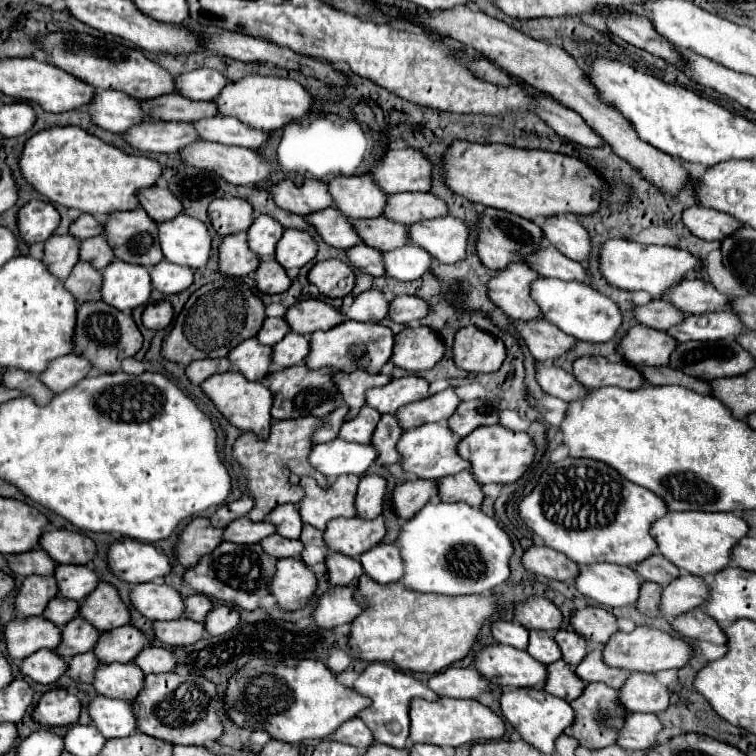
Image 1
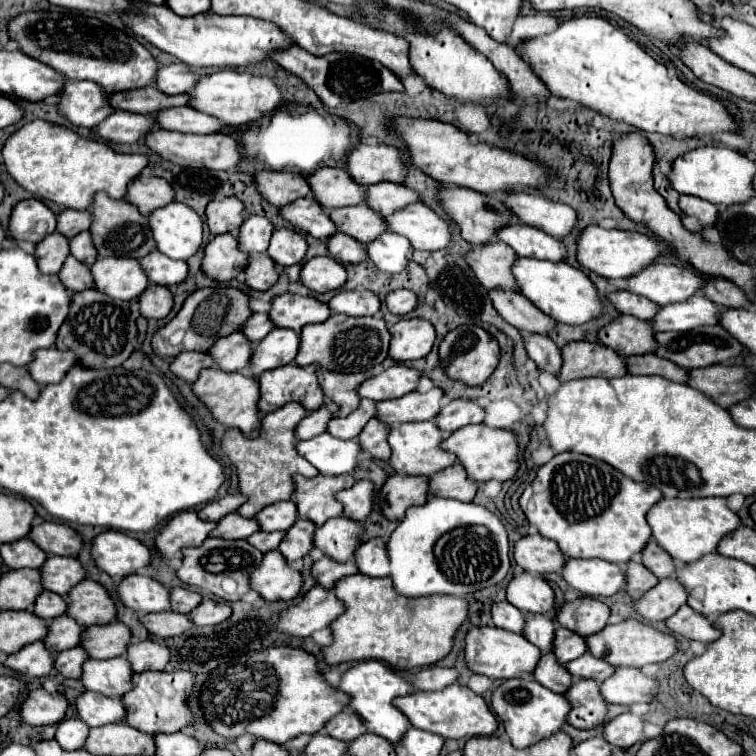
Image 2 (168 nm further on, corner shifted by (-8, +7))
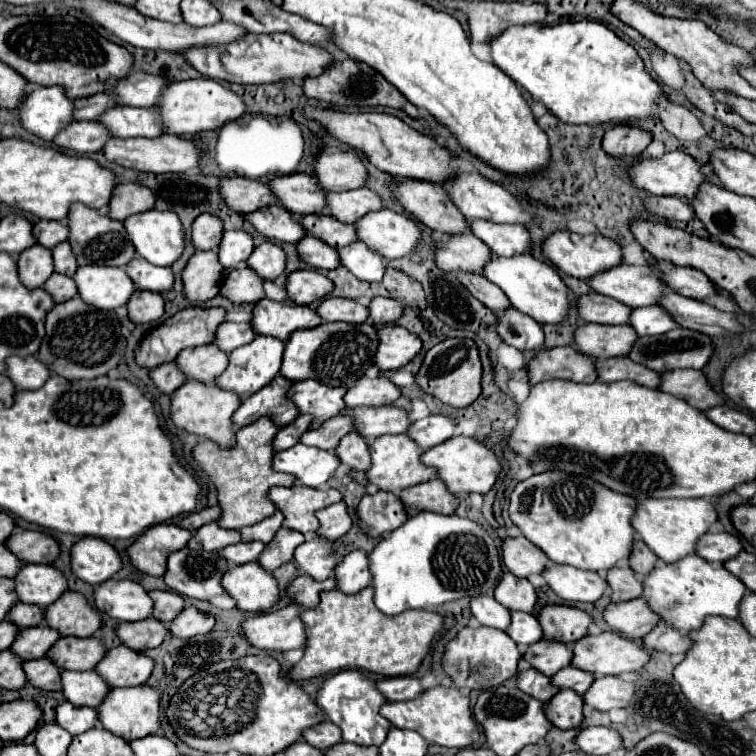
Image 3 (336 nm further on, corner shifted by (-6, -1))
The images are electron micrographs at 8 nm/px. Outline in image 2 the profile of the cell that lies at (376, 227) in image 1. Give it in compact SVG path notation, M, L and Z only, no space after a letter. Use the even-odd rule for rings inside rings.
M365 204L329 210L327 216L333 220L333 224L337 226L339 232L355 238L361 244L375 240L379 234L383 234L387 230L385 220Z

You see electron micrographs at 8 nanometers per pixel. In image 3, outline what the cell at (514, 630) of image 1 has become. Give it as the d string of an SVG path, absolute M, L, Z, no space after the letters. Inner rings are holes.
M489 596L473 598L471 612L483 626L489 626L489 628L507 630L511 624L511 612L505 606L501 606L495 598L489 598Z

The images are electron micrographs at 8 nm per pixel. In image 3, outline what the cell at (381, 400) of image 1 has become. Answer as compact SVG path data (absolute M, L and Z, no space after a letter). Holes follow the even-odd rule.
M377 376L377 378L361 378L357 386L349 388L345 394L347 408L357 406L387 406L393 404L401 396L401 388L395 386L389 378Z

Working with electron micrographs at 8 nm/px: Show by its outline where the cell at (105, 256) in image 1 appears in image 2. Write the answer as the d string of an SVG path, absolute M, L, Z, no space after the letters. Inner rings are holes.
M89 232L73 236L69 240L69 250L71 250L71 256L75 256L79 262L83 262L87 266L91 266L97 260L97 250L93 250L93 242L91 242Z

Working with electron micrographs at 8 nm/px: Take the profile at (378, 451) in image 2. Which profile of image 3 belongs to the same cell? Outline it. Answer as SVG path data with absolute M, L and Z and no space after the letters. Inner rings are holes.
M357 432L347 434L347 438L343 438L343 442L339 442L339 446L335 448L335 454L339 454L339 460L353 470L367 470L371 466L369 444Z

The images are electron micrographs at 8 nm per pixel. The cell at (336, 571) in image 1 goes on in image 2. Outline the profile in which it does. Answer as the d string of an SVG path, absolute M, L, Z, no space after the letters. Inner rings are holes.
M325 556L325 558L317 560L317 562L313 562L311 574L313 574L313 578L317 580L319 586L323 586L325 590L331 590L333 584L335 584L339 578L357 574L357 566L355 566L353 560L339 564L339 562L333 562L331 558Z

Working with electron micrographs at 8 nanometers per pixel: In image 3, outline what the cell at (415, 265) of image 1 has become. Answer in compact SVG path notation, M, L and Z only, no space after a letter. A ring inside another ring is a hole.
M353 242L343 250L337 250L341 264L349 268L359 280L365 282L381 282L389 260L383 258L379 252L371 250L363 242Z

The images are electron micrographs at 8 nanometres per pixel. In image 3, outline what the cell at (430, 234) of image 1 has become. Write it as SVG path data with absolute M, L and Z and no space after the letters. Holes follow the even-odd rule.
M379 210L363 216L355 222L359 240L373 250L379 250L385 258L403 258L411 254L421 242L421 230L407 214L393 210Z

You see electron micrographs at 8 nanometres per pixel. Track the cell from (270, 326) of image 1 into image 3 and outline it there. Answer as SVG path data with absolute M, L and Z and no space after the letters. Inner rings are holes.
M225 322L225 326L217 330L215 346L219 346L225 352L231 352L231 350L235 350L239 346L245 346L245 344L253 342L255 336L257 334L255 334L255 330L253 330L253 326L249 322L241 322L241 324Z

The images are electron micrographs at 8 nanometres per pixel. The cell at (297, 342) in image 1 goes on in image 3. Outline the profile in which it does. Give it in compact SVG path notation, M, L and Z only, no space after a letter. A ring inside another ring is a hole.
M257 336L255 342L241 346L239 350L233 350L229 354L229 366L227 370L217 378L217 384L225 390L233 390L237 392L241 398L255 394L257 390L261 390L263 386L267 386L279 372L281 362L283 362L283 352L285 352L285 342L279 338L271 338L271 336Z

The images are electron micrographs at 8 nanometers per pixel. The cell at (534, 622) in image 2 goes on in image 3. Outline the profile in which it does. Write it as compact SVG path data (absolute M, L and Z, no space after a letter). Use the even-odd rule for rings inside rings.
M511 612L511 630L507 630L507 632L521 648L543 640L543 628L533 614Z

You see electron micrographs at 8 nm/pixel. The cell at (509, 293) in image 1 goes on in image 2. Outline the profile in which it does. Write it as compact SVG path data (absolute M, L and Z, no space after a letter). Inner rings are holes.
M499 240L487 242L485 246L473 246L465 256L469 268L485 288L505 288L517 290L511 266L517 260L517 254Z

